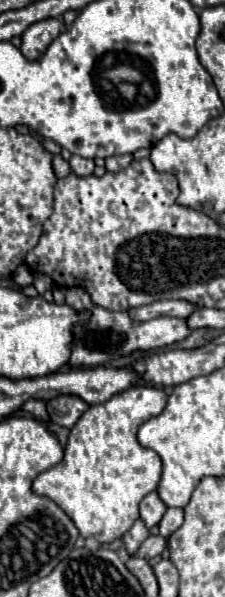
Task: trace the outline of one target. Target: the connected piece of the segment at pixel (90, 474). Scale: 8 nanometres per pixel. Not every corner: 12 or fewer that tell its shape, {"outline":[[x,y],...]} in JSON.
{"outline":[[136,384],[92,404],[32,490],[80,536],[140,518],[162,460],[136,440],[168,402]]}

